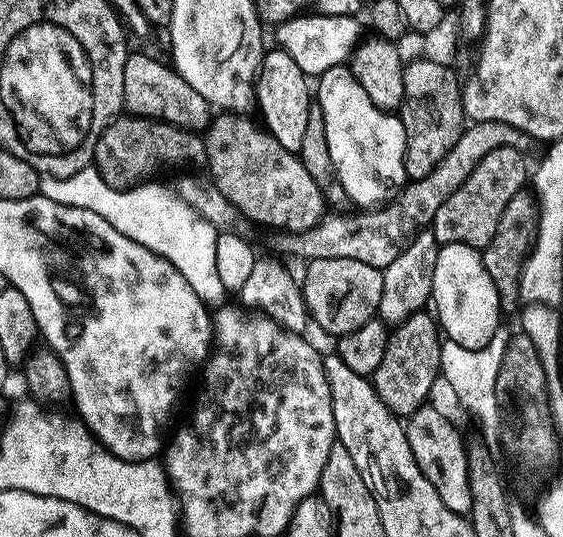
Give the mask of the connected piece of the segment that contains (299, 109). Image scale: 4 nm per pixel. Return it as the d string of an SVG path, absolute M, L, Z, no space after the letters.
M272 49L262 58L255 76L257 82L257 107L265 118L264 130L283 149L300 152L303 145L303 129L307 129L309 104L311 102L311 83L295 65L295 61L286 51Z

